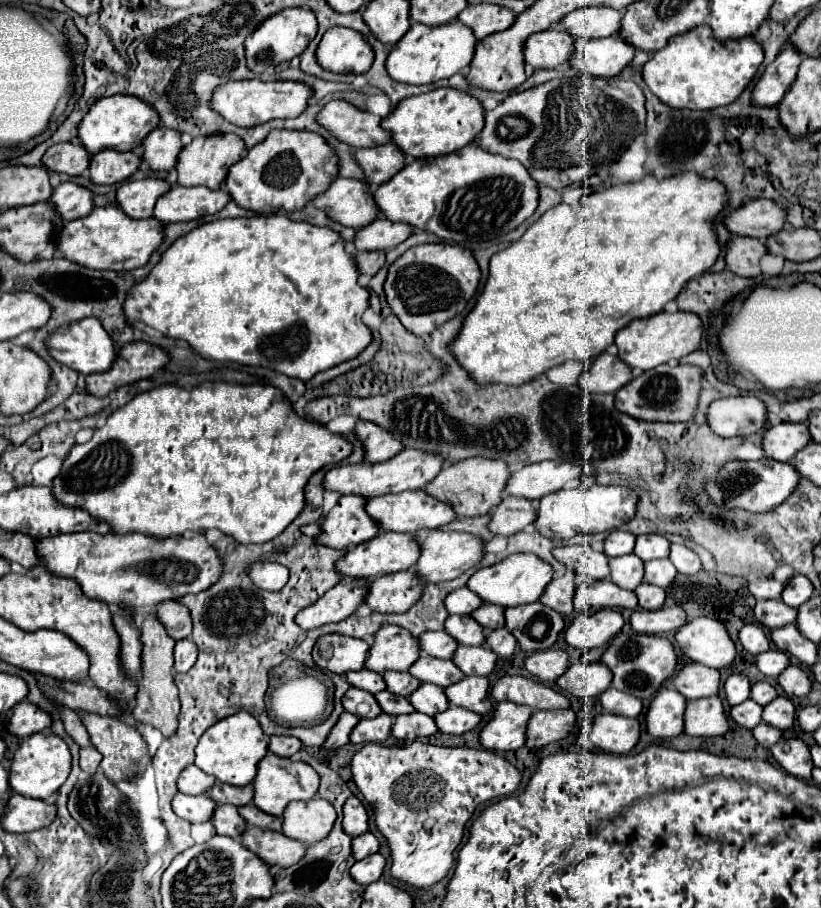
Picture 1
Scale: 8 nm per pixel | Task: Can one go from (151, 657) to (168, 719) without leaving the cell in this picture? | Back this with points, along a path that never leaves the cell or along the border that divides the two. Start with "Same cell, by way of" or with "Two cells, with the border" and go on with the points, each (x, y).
Same cell, by way of (160, 688)

